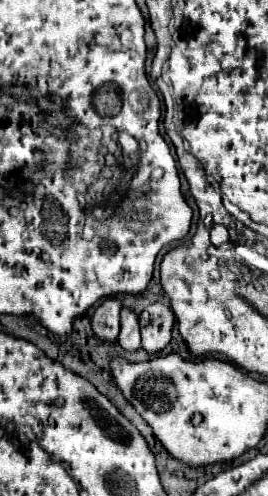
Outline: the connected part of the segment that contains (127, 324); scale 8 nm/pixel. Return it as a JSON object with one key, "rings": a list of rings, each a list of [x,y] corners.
{"rings":[[[129,308],[121,310],[121,332],[119,332],[117,342],[125,352],[135,352],[141,348],[141,334],[139,334],[137,316]]]}

